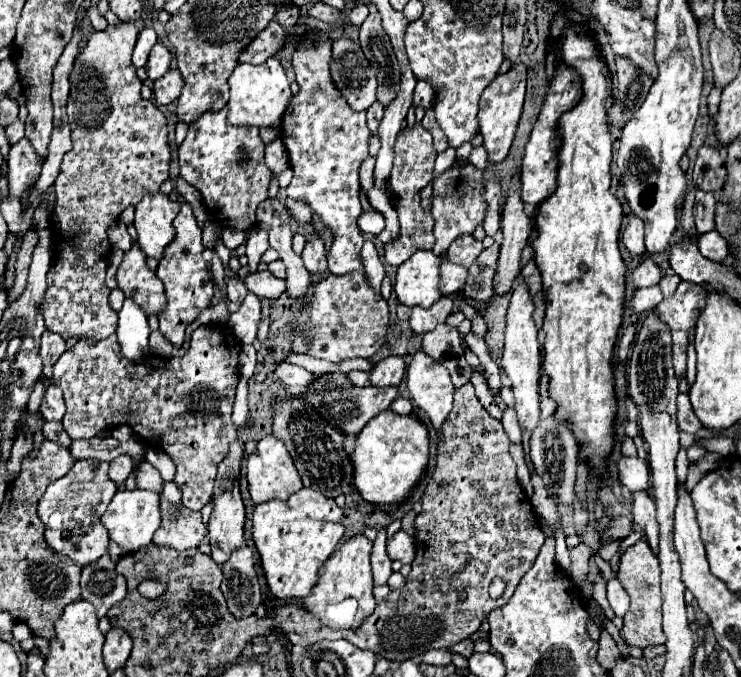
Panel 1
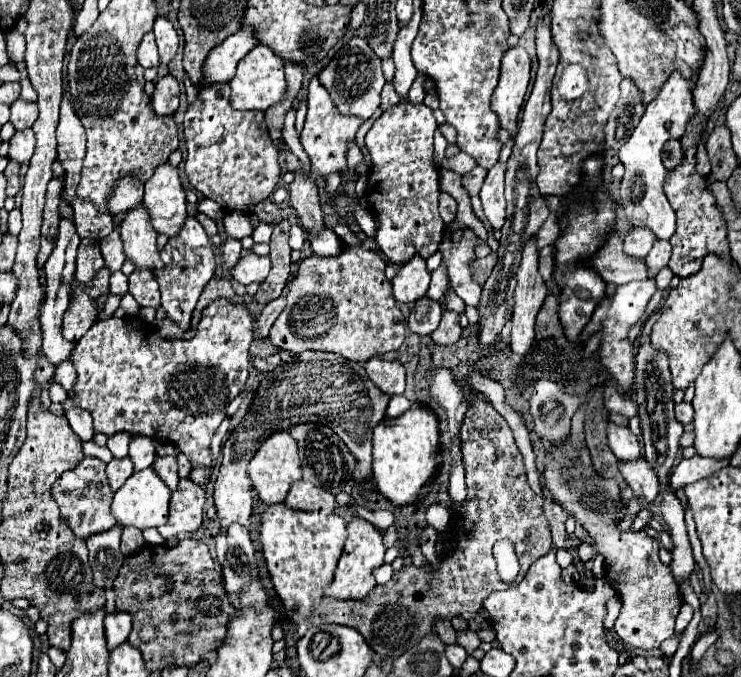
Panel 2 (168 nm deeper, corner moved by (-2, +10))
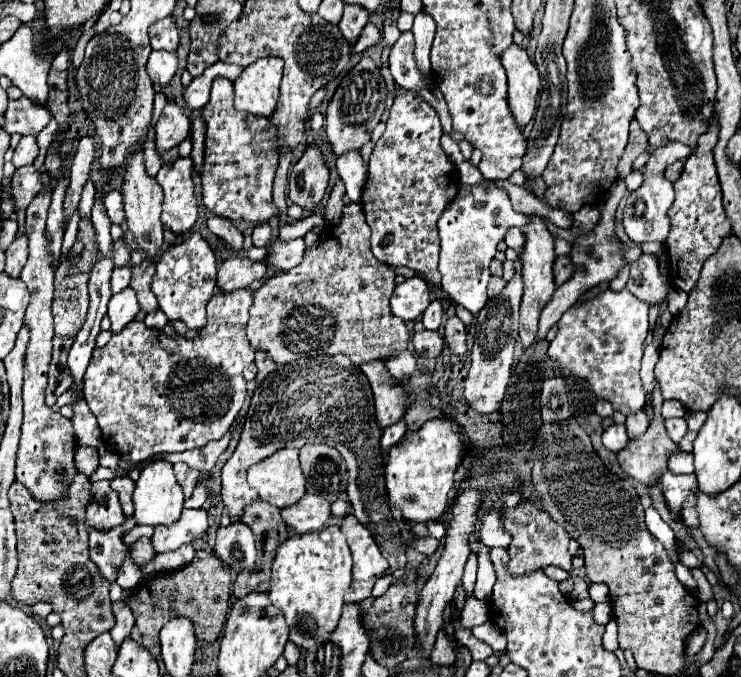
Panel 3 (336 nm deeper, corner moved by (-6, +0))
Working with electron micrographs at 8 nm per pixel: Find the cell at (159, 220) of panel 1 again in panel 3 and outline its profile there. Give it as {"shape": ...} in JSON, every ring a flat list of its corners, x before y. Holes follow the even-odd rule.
{"shape":[[176,158,170,166,160,168,156,176,162,192,164,192,164,202,162,202,162,224,164,228,172,230,176,236,184,234,192,228,196,222,196,196,194,196,194,184,192,184,192,158]]}

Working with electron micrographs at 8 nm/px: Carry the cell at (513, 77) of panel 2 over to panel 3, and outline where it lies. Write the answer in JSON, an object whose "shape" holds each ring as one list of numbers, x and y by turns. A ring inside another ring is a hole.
{"shape":[[510,46,502,54,502,64,508,74,508,106,518,124,524,128,534,112,536,112,536,98,540,90,540,74,536,64,530,60,524,48]]}

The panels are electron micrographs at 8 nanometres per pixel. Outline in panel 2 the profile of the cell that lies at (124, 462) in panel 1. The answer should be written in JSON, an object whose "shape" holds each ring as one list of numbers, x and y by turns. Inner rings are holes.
{"shape":[[114,458,114,460,108,464,106,474,108,474,108,484,110,484,112,492,116,492,116,490,126,482,126,478,134,472,132,468,134,468,134,464,132,464,130,458,122,458,122,460,116,460,116,458]]}

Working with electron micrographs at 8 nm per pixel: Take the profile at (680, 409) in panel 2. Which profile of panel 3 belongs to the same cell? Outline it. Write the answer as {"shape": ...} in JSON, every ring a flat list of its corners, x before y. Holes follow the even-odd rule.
{"shape":[[670,418,670,420,666,420,666,430,668,430,668,436,678,444,686,434,686,420,684,418]]}

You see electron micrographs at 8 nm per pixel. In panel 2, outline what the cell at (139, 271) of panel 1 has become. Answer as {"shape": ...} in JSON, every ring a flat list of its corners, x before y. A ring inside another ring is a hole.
{"shape":[[142,202,126,212,120,224,120,234,124,240,126,258,130,258,136,264,136,268,142,268,142,266,146,266,148,270,162,268,162,260,156,248,158,234,154,232,150,214]]}

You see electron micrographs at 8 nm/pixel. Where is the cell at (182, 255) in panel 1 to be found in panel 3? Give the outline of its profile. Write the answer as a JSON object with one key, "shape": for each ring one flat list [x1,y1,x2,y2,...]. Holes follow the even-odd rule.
{"shape":[[192,234,184,242,168,246,156,264,156,274,152,280,152,292,156,294,160,310,168,316,168,320,182,320,190,330,204,328,206,304,214,294,216,272,218,266,214,252,200,234]]}

